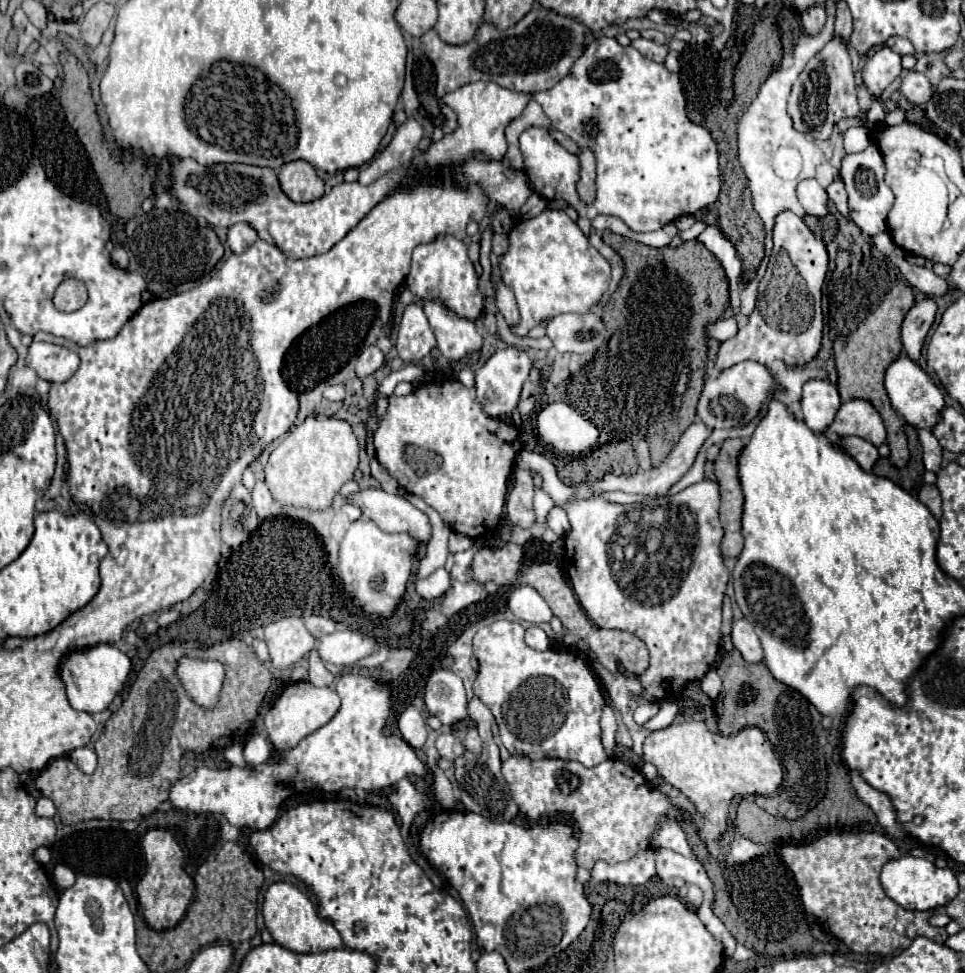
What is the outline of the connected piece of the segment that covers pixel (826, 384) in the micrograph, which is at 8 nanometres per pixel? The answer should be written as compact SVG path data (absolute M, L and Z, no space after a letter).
M829 379L807 381L803 385L801 407L803 407L807 427L813 433L825 431L833 423L833 417L841 407L837 385L833 385Z

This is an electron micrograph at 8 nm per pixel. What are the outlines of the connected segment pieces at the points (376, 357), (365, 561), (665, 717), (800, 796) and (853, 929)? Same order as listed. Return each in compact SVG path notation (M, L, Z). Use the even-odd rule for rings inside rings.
M371 345L371 347L367 347L367 349L359 355L355 373L357 373L359 379L365 379L365 377L373 375L381 365L383 365L383 353L381 353L375 345Z
M357 519L341 541L337 575L365 613L389 617L405 593L419 541L407 533L385 533L371 519Z
M663 701L659 705L659 713L645 723L645 729L657 731L657 729L661 729L657 725L671 725L675 717L677 717L677 703L675 701Z
M731 651L725 657L727 663L723 659L717 667L717 673L723 681L723 691L715 701L719 731L721 735L733 735L751 725L759 727L761 731L767 731L767 737L779 755L779 761L785 767L785 775L779 791L773 797L755 797L755 801L759 807L763 807L767 813L775 817L799 819L809 809L813 809L825 795L827 771L825 771L823 749L827 745L827 733L835 733L835 731L833 729L827 731L821 725L821 713L799 691L777 681L763 663L757 665L745 663L737 651ZM741 685L749 685L753 691L757 691L757 697L743 709L739 703Z
M830 831L809 845L781 847L781 857L799 885L805 913L825 923L825 929L841 939L853 953L895 955L907 949L917 937L927 937L935 943L945 943L949 937L943 927L929 923L935 909L921 913L907 911L885 895L879 873L885 861L899 857L899 849L881 833Z

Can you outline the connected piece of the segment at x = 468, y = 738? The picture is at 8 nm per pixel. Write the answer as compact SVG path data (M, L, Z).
M471 727L467 731L467 735L465 735L465 749L471 751L471 753L475 753L475 755L479 755L481 749L483 749L483 741L481 741L481 737L479 737L479 733L477 733L475 727Z

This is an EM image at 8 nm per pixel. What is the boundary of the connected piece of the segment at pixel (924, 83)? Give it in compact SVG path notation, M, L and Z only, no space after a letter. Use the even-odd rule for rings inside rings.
M909 71L909 75L905 77L905 81L901 83L901 89L899 89L911 103L915 105L925 105L929 99L931 99L931 93L933 93L933 85L931 81L923 75L923 73L917 73L917 71Z

